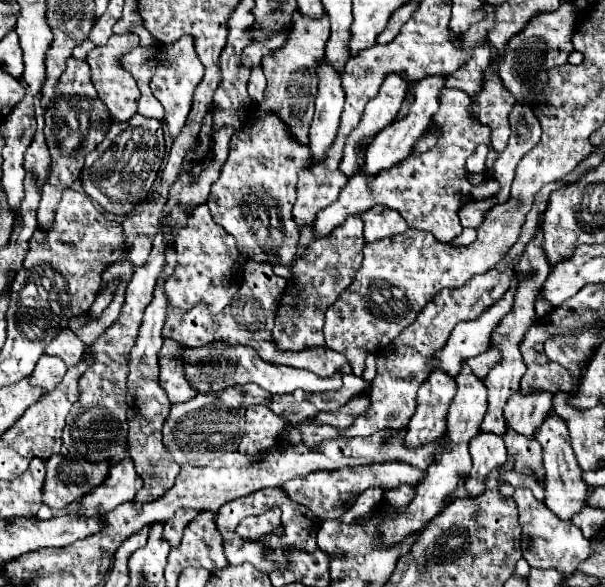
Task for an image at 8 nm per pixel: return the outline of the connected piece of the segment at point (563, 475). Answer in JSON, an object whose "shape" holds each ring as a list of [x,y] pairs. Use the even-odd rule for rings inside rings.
{"shape":[[[551,415],[551,419],[543,421],[543,427],[539,427],[535,437],[543,447],[543,467],[545,467],[545,499],[543,503],[559,517],[559,519],[571,519],[575,513],[583,509],[583,501],[587,497],[587,483],[581,477],[581,469],[577,465],[577,459],[571,451],[569,431],[563,419],[559,415]]]}

